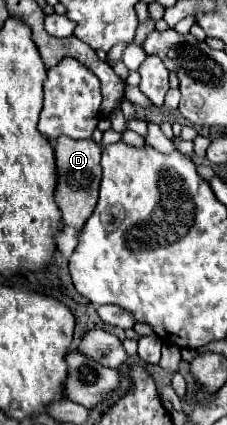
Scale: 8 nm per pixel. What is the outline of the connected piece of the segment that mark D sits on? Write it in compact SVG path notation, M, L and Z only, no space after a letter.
M59 136L53 140L55 160L57 160L57 190L55 190L55 202L63 216L63 226L75 226L77 232L81 232L85 220L93 214L93 208L97 204L99 194L99 182L101 182L101 146L93 140L73 140L69 136Z

